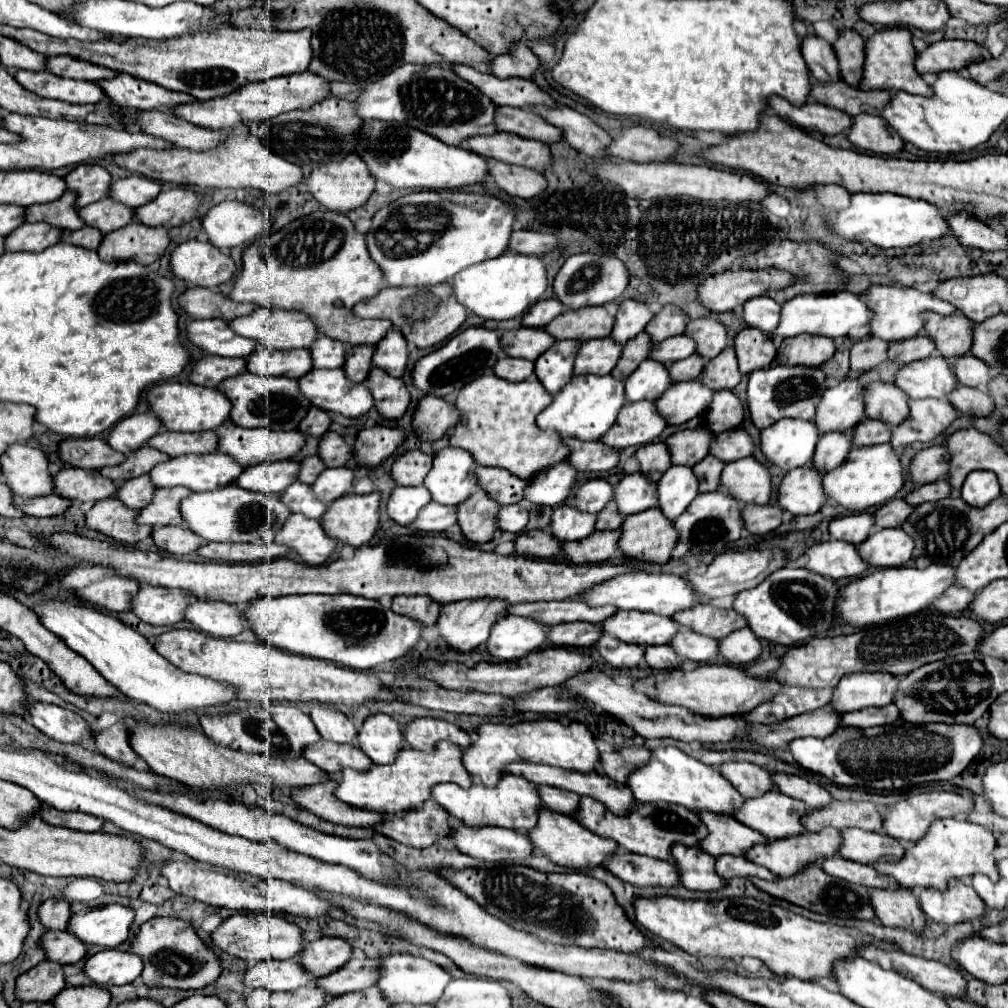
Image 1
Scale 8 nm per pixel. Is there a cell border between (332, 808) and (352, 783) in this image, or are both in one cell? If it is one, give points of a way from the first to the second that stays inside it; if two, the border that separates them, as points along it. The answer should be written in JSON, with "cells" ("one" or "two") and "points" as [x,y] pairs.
{"cells":"two","points":[[339,780],[337,789],[334,791],[335,798],[338,798],[345,804],[355,806],[355,808],[380,812],[385,816]]}

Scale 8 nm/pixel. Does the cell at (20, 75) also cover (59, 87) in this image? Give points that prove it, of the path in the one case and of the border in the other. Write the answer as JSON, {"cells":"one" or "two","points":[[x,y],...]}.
{"cells":"one","points":[[45,76]]}

